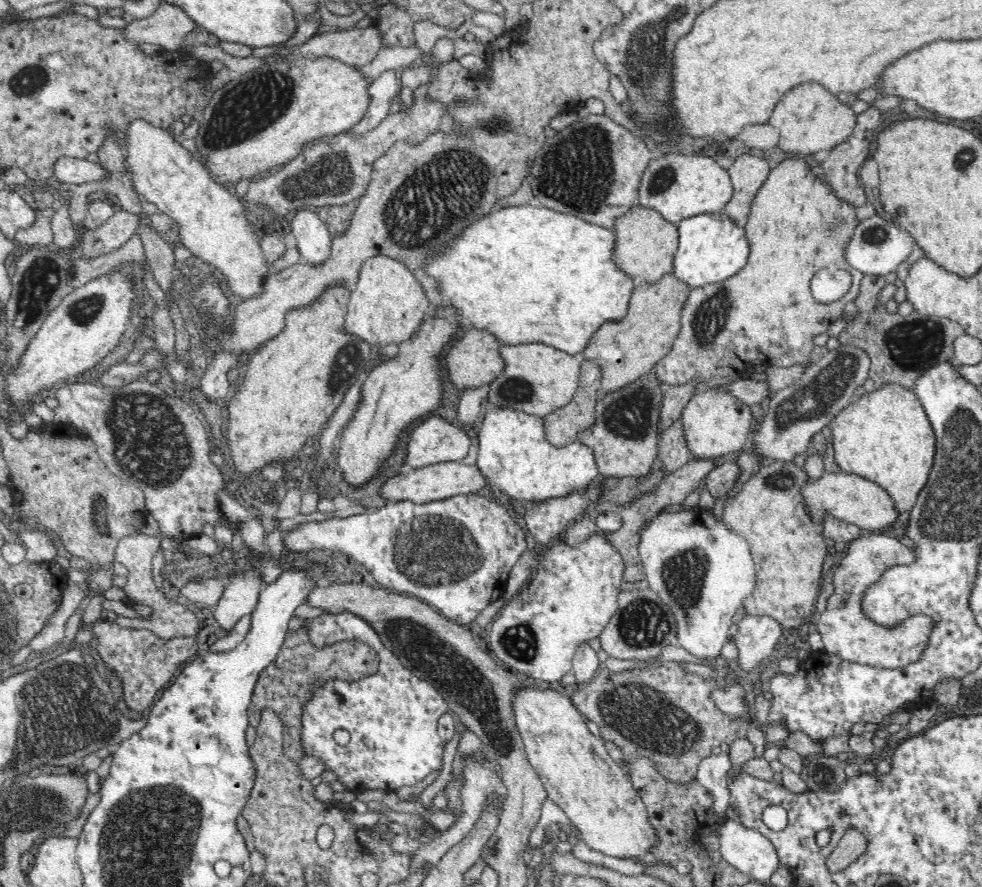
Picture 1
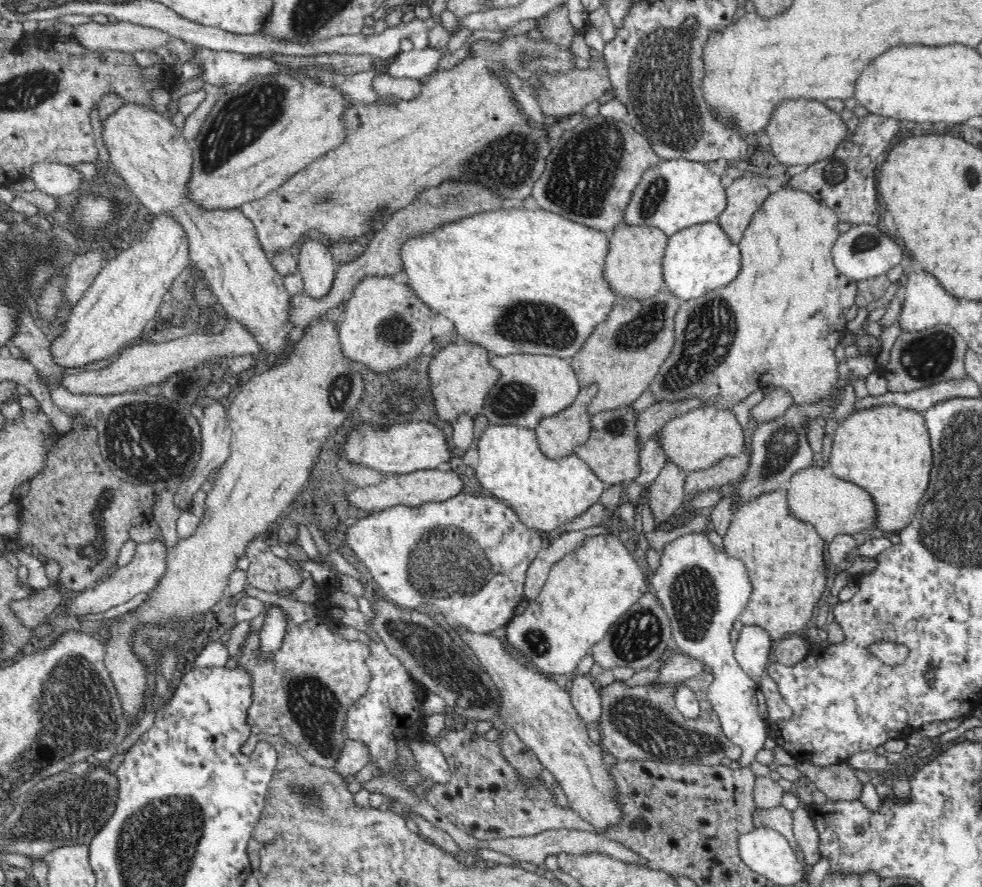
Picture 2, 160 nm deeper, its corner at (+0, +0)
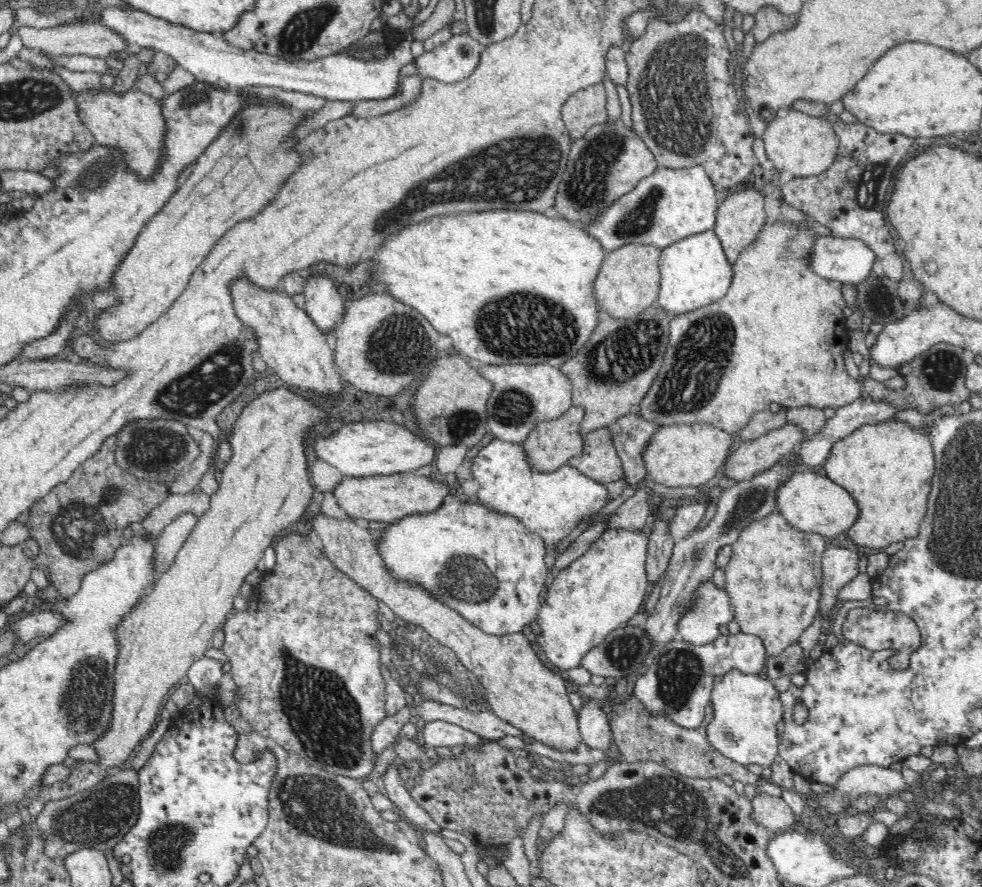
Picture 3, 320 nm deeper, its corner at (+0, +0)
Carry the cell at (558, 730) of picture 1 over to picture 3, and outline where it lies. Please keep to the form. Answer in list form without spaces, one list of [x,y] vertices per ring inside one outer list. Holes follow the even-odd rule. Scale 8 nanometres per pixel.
[[[324,513],[313,518],[312,526],[320,536],[324,556],[338,570],[372,593],[375,599],[382,600],[399,618],[400,623],[408,622],[412,628],[417,624],[434,640],[456,654],[458,660],[482,683],[486,690],[486,704],[494,714],[524,731],[531,740],[561,751],[576,751],[583,740],[577,713],[568,699],[565,681],[544,665],[536,655],[532,640],[522,631],[503,635],[488,634],[468,622],[458,611],[438,601],[432,593],[422,589],[422,585],[394,579],[386,569],[386,561],[382,561],[379,538],[374,530],[362,528],[351,519],[333,518]]]

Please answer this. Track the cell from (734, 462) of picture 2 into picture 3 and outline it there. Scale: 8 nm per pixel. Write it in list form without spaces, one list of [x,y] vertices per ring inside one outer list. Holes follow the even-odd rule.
[[[786,423],[761,438],[742,443],[727,458],[724,473],[728,479],[748,481],[768,471],[778,460],[795,454],[805,434],[798,425]]]

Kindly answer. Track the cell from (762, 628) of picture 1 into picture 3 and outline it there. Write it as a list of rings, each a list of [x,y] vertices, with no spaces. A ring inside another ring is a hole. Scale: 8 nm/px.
[[[720,634],[706,646],[696,646],[682,638],[676,638],[658,648],[648,666],[635,679],[630,692],[643,704],[647,714],[663,716],[680,728],[694,729],[705,722],[706,706],[711,704],[714,676],[718,678],[718,674],[726,674],[728,670],[763,675],[766,658],[762,639],[753,634]]]

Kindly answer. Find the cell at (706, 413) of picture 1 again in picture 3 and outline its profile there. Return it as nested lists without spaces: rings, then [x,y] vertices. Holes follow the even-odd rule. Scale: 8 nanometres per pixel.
[[[708,423],[662,426],[654,432],[644,450],[646,479],[651,484],[658,483],[668,488],[693,488],[703,485],[717,475],[716,472],[723,466],[732,442],[732,436],[726,431],[716,429],[716,426]]]

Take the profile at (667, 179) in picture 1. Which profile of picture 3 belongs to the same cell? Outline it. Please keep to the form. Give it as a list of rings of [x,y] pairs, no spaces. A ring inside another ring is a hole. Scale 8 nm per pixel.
[[[658,166],[654,174],[642,178],[628,194],[617,198],[602,214],[589,223],[577,224],[600,241],[605,254],[628,244],[649,244],[664,250],[686,236],[713,230],[722,193],[711,180],[702,166],[678,170]]]

